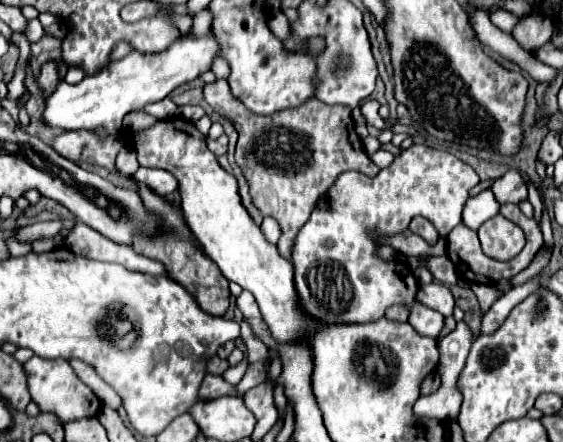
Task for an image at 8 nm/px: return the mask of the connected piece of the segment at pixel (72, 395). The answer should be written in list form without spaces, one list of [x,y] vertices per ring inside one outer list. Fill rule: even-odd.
[[[34,355],[30,361],[24,363],[24,369],[28,375],[28,387],[30,387],[32,401],[40,407],[40,411],[56,413],[62,423],[66,423],[68,419],[82,419],[88,415],[96,417],[100,413],[98,397],[92,393],[92,389],[88,385],[84,385],[78,379],[78,375],[74,373],[74,369],[70,367],[68,361],[64,361],[64,359],[48,361],[48,359]]]

